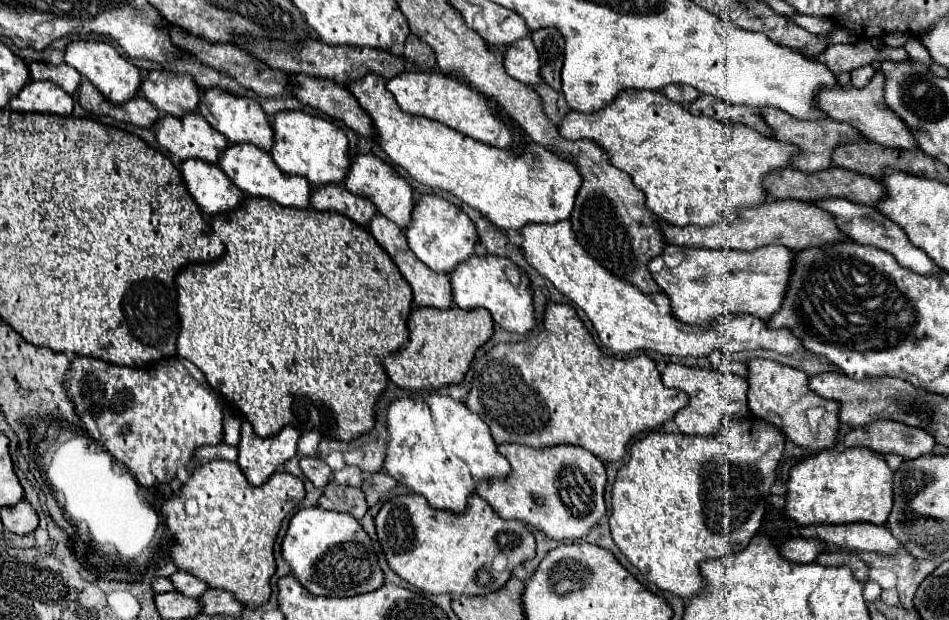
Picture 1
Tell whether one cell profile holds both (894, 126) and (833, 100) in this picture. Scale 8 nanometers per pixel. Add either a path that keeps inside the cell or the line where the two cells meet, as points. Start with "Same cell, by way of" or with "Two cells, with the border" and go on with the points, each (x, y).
Same cell, by way of (862, 114)

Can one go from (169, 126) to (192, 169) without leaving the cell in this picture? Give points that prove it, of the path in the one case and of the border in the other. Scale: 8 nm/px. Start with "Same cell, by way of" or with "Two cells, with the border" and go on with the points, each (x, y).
Two cells, with the border (181, 162), (187, 161), (188, 159), (199, 159), (200, 161), (205, 161), (206, 163), (211, 163), (214, 165), (218, 164)

